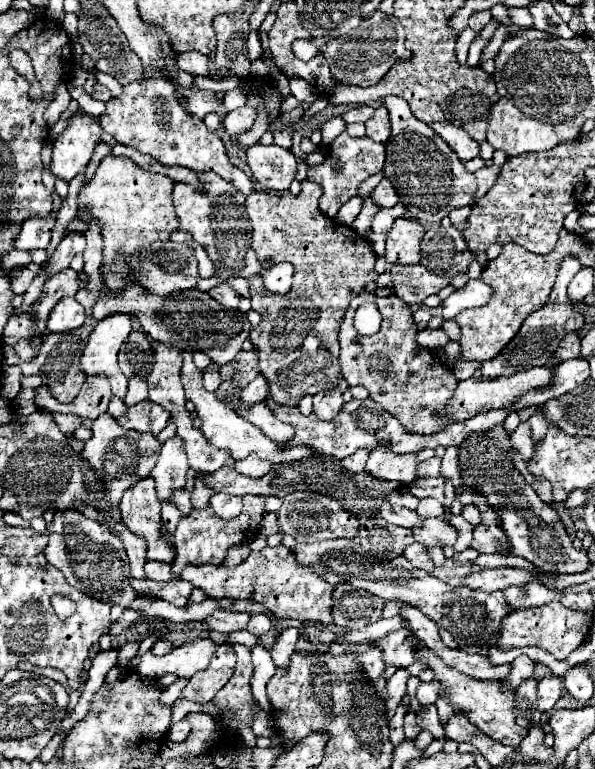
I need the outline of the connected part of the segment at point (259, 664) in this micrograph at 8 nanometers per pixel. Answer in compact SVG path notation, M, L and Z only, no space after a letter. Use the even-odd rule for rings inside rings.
M260 644L252 646L250 652L252 652L252 662L254 662L254 676L250 680L252 696L268 714L272 714L268 698L266 698L266 684L268 684L268 678L272 678L274 660L272 660L270 652L264 646L260 646Z

